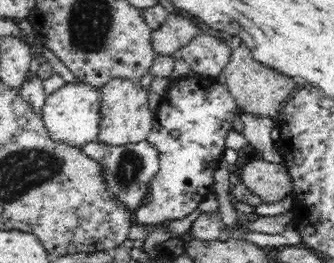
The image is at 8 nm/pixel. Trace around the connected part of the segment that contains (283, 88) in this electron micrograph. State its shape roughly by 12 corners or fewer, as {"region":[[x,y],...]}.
{"region":[[246,43],[220,76],[240,112],[273,118],[299,87]]}

